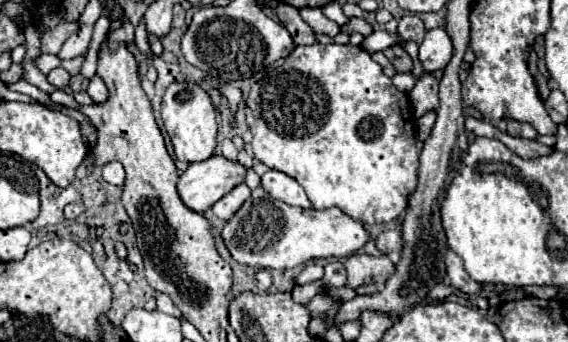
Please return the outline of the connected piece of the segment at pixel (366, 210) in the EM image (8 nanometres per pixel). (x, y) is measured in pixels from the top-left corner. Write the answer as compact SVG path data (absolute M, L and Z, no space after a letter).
M310 44L310 46L296 46L294 52L286 58L286 62L272 70L270 74L266 74L260 82L256 82L250 90L250 96L246 100L246 120L248 126L252 130L252 150L254 156L266 164L268 168L280 170L288 176L292 176L294 180L298 180L298 184L306 190L312 206L316 210L326 210L332 206L338 206L342 212L346 212L348 216L364 222L364 224L386 224L396 220L402 210L406 208L406 196L416 188L416 174L418 174L418 148L416 148L416 130L414 130L414 116L412 116L412 108L410 108L410 100L406 96L406 92L400 92L392 80L382 72L380 64L376 64L372 60L372 56L360 48L360 46L352 46L352 44Z

